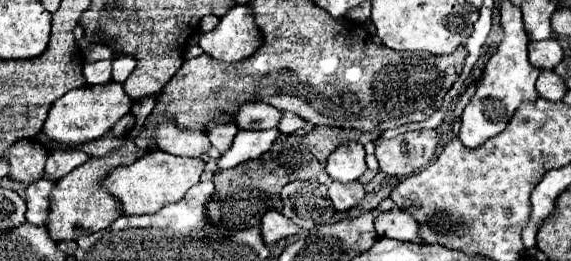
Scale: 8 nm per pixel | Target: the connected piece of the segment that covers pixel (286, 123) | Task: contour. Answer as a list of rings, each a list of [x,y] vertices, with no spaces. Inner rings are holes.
[[[283,113],[281,121],[279,121],[277,131],[279,131],[279,133],[283,133],[283,135],[289,135],[289,133],[293,133],[293,131],[299,131],[303,125],[305,125],[305,121],[303,121],[299,115]]]

